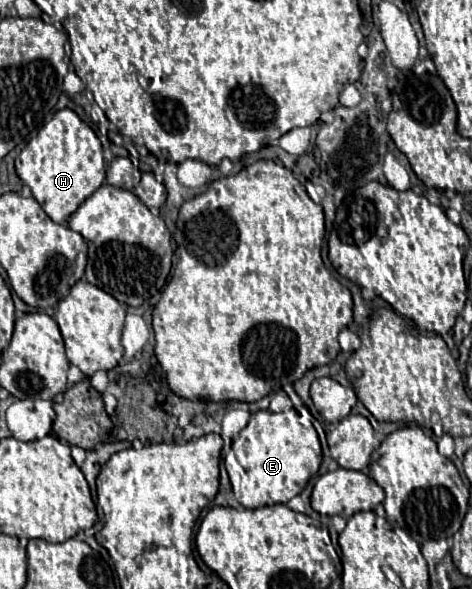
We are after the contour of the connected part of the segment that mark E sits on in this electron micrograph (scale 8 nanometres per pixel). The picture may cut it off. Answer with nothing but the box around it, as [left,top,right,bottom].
[223,404,328,508]

